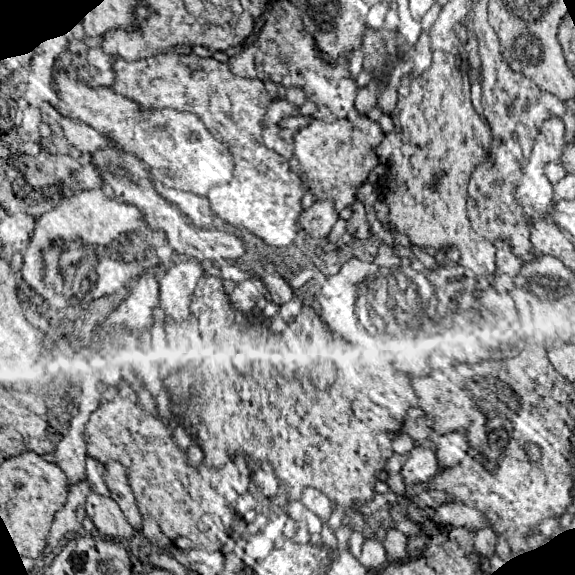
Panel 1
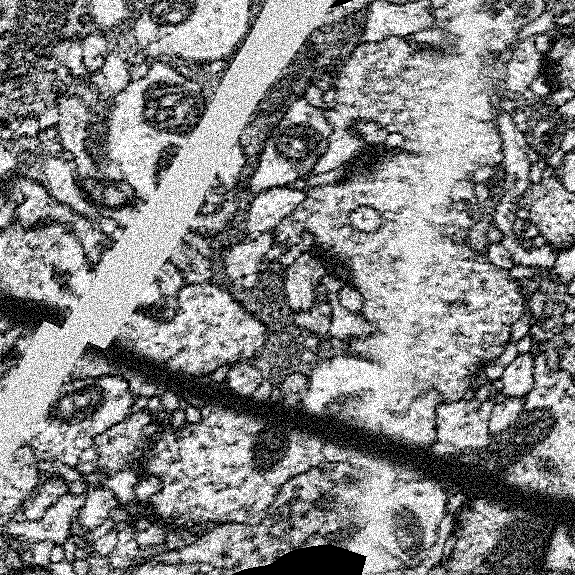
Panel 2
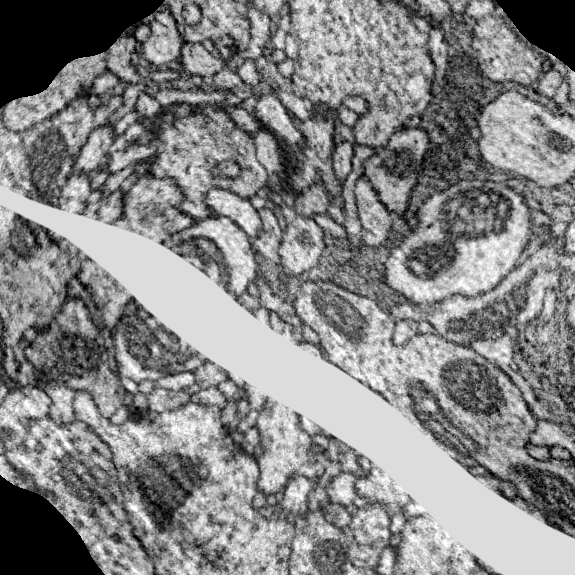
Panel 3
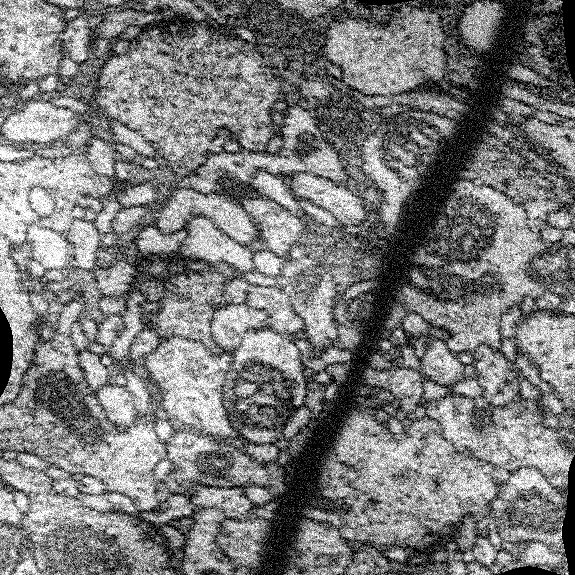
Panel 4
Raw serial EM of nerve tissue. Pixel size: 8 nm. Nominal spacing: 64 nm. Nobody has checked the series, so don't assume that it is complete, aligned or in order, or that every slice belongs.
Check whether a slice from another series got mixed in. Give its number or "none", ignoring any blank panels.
none

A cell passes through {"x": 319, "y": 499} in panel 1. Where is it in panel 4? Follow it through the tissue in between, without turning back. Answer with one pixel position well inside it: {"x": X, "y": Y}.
{"x": 126, "y": 218}

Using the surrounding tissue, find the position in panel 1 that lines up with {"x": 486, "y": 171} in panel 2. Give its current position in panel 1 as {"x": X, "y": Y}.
{"x": 233, "y": 530}

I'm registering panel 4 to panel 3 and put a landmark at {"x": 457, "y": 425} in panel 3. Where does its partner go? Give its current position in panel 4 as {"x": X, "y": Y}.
{"x": 476, "y": 273}

